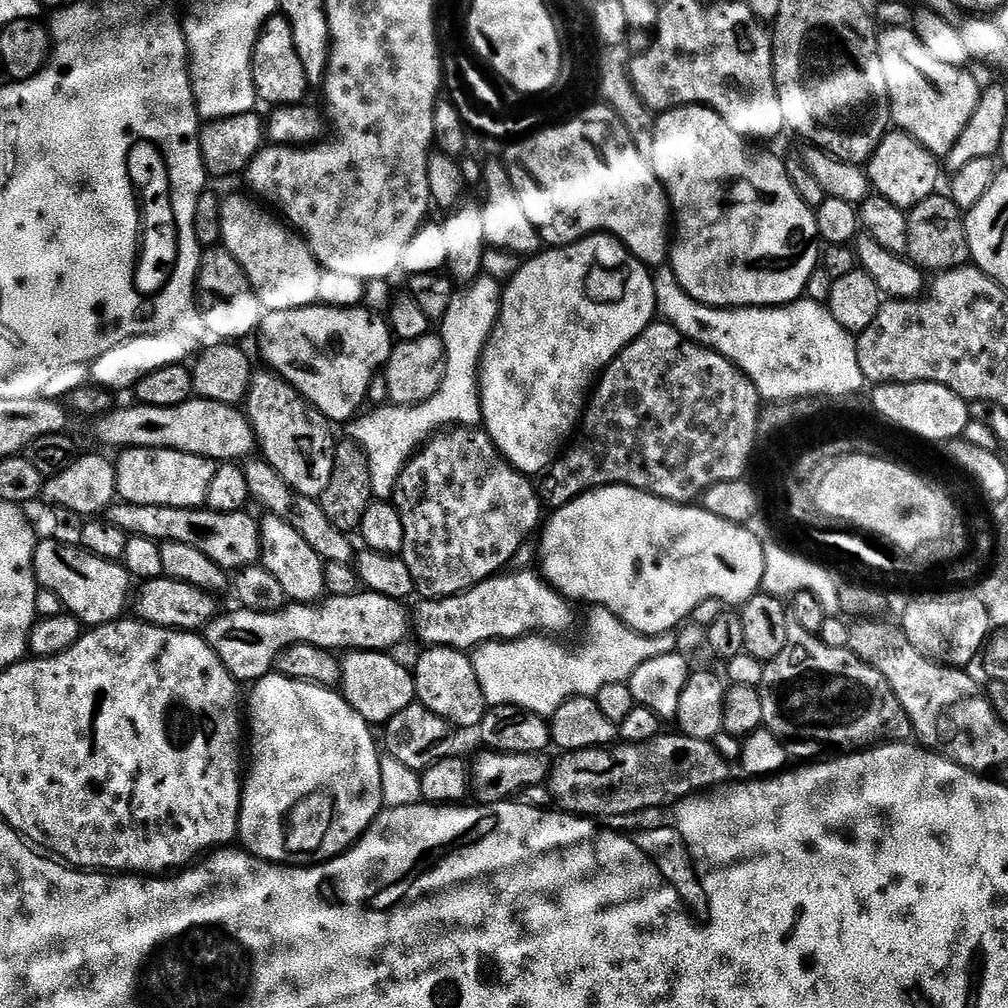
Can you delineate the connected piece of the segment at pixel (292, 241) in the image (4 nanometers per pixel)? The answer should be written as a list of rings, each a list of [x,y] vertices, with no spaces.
[[[228,196],[220,200],[220,240],[223,247],[227,248],[230,255],[238,262],[238,266],[242,266],[250,286],[254,286],[254,294],[258,294],[261,309],[281,312],[313,307],[318,301],[318,278],[322,271],[320,263],[314,258],[304,239],[295,231],[285,227],[275,215],[265,211],[255,199],[252,200],[247,200],[244,196]]]

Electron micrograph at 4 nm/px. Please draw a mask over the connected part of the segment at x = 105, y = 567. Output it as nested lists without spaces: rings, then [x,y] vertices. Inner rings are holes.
[[[40,540],[32,559],[32,568],[36,571],[37,585],[54,593],[81,625],[110,624],[121,619],[129,607],[134,580],[124,569],[123,563],[103,560],[81,547],[71,548],[62,546],[62,542]]]

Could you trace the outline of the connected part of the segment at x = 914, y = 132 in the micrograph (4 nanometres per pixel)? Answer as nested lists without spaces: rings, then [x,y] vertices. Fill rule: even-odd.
[[[885,27],[876,41],[886,77],[890,120],[899,131],[912,136],[937,158],[947,156],[970,120],[980,101],[982,84],[964,68],[946,66],[938,58],[930,58],[930,50],[922,46],[911,27]]]

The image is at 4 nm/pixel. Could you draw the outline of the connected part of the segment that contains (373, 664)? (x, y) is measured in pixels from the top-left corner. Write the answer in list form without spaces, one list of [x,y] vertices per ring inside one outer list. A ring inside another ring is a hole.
[[[349,652],[339,661],[339,691],[344,700],[369,725],[387,724],[398,710],[406,710],[416,700],[416,678],[404,664],[399,664],[388,652]]]

